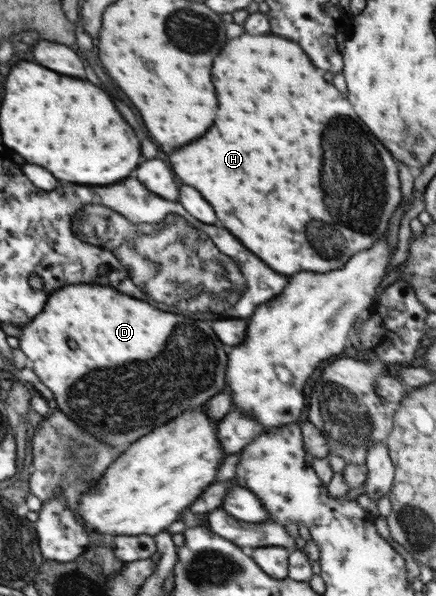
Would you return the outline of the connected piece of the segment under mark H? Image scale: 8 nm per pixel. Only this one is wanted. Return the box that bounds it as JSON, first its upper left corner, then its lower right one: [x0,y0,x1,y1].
[168,33,402,275]

